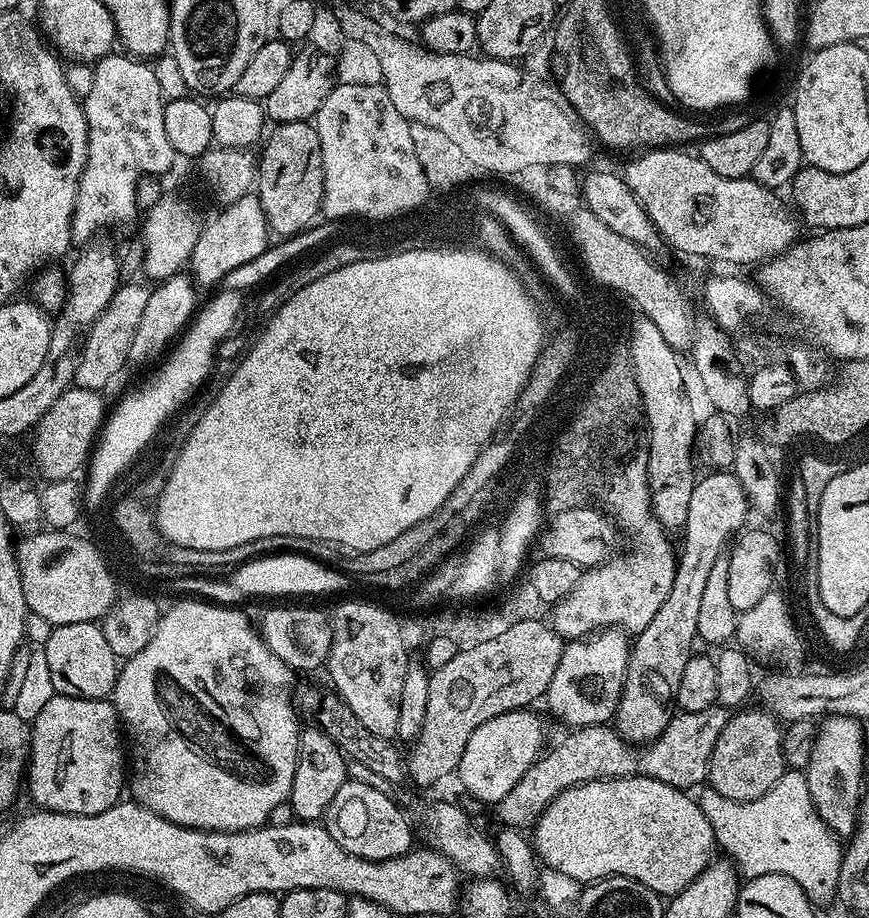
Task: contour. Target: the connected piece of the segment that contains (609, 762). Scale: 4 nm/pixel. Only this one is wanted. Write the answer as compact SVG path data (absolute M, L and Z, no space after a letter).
M717 704L700 711L679 711L673 715L666 730L642 749L629 744L608 724L573 729L548 754L541 755L514 784L514 789L500 800L496 806L500 822L517 830L531 829L554 797L586 781L641 775L681 790L699 787L707 779L714 746L731 717L731 709Z

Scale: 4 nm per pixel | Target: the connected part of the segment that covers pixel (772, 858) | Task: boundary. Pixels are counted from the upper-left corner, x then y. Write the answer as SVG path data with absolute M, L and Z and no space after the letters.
M785 771L774 787L752 800L728 799L710 786L704 789L697 795L697 804L714 830L717 847L725 850L723 853L736 865L741 877L752 879L778 873L800 883L800 872L822 872L822 868L830 866L834 870L834 883L838 884L842 844L822 822L810 798L805 773Z

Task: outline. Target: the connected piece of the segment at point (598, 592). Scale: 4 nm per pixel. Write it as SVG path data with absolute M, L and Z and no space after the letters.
M634 486L624 490L624 502L616 498L620 508L616 510L622 522L628 524L623 532L632 539L632 556L621 555L606 564L582 571L580 581L570 594L558 601L551 609L550 623L565 641L582 640L609 626L619 626L625 633L638 634L650 626L650 618L658 614L662 602L674 586L677 549L668 541L669 533L658 522L652 512L652 494L647 487Z

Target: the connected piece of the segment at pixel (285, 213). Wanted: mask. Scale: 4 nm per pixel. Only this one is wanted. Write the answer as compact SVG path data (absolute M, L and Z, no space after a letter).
M309 121L276 124L273 129L263 141L264 153L258 156L258 195L269 229L275 235L277 232L277 237L287 238L305 231L317 219L315 216L321 215L324 207L322 146Z

